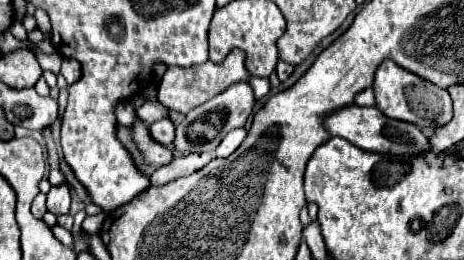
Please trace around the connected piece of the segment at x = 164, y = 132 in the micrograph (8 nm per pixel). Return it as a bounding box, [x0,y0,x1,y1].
[147,118,175,148]

